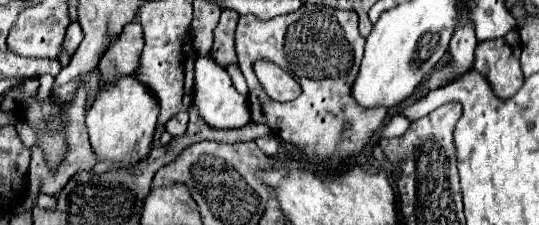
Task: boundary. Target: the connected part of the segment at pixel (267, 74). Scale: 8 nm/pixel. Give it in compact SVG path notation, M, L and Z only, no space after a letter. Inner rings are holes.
M256 60L254 62L254 72L256 72L260 84L264 86L266 94L272 100L290 102L300 94L298 82L288 72L284 72L282 68L278 68L270 60Z

